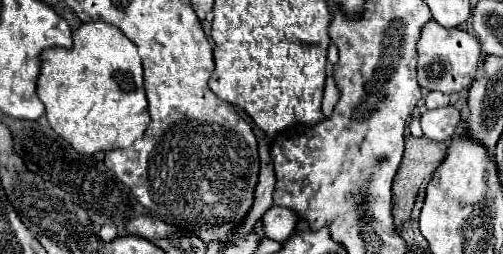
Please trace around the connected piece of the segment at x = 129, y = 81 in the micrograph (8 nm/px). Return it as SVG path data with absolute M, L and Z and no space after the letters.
M97 21L97 23L83 23L75 33L73 33L73 49L59 49L59 47L51 47L51 49L45 49L45 53L41 53L41 71L39 71L39 77L37 77L37 95L39 99L43 101L45 105L45 115L47 115L47 121L51 125L51 129L63 137L69 145L73 145L75 151L79 153L85 153L85 155L93 155L97 151L111 151L111 149L125 149L129 147L135 139L139 139L145 131L145 125L151 121L149 113L147 113L147 99L145 99L145 91L143 91L143 67L141 67L141 59L139 59L139 53L137 53L137 47L121 33L119 27L111 25L111 23L103 23L103 21Z

